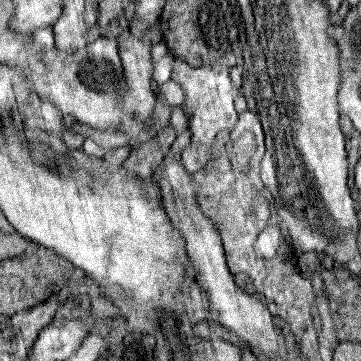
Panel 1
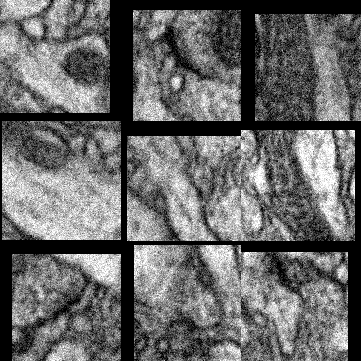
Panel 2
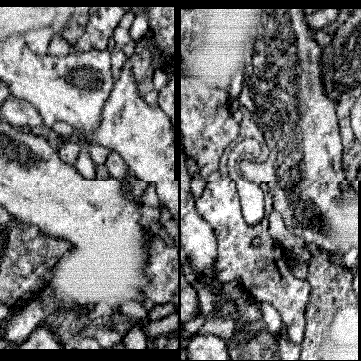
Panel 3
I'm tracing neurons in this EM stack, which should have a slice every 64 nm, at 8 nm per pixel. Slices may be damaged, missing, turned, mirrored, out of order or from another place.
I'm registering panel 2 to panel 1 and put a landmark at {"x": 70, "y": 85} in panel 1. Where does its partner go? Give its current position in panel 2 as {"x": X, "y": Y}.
{"x": 60, "y": 78}

